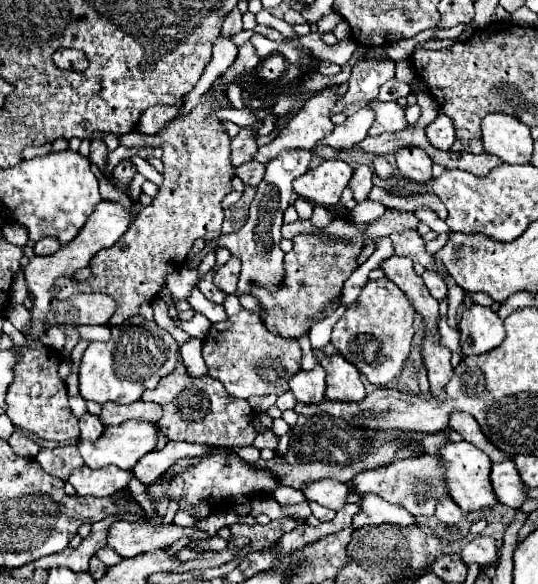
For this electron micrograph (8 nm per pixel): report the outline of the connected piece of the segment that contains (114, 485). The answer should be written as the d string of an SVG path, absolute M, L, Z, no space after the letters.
M114 465L104 469L90 469L80 467L70 475L70 483L78 495L92 495L92 497L110 497L120 489L126 489L128 483L134 479L134 471L130 469L116 469Z

